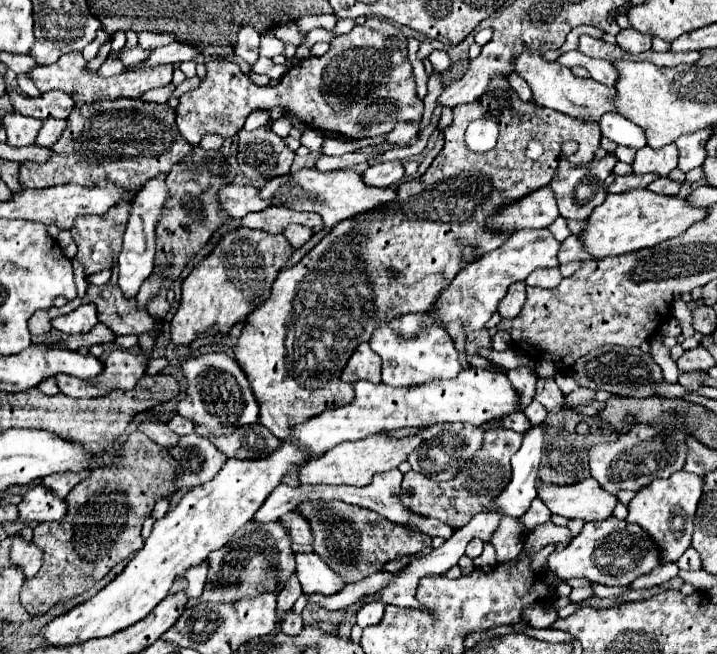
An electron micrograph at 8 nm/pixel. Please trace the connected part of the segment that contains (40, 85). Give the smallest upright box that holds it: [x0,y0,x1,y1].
[30,52,172,104]

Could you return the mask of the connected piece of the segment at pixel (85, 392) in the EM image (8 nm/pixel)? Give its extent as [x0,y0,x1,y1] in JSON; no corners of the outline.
[56,338,152,398]

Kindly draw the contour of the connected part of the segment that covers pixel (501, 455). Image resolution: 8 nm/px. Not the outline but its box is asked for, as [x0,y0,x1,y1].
[402,420,522,528]

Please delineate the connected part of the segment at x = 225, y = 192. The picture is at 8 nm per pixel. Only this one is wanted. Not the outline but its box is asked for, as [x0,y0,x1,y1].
[218,186,270,218]

